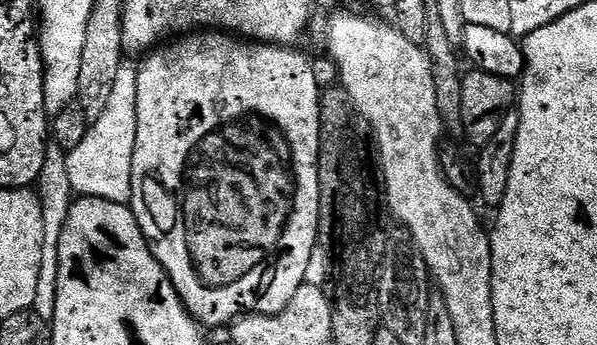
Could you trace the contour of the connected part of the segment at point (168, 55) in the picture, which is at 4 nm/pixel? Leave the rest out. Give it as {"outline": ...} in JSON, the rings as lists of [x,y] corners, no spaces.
{"outline":[[[204,29],[199,33],[189,33],[183,37],[172,41],[169,47],[161,46],[153,50],[147,56],[148,59],[141,65],[140,71],[135,72],[136,88],[138,89],[138,133],[136,134],[136,148],[134,149],[134,165],[132,166],[132,197],[130,206],[142,233],[148,239],[148,248],[154,253],[154,257],[162,265],[162,269],[168,275],[169,281],[174,285],[178,297],[184,302],[184,308],[197,323],[208,327],[220,327],[223,323],[231,324],[240,319],[245,313],[250,315],[277,315],[284,311],[294,293],[298,292],[300,286],[305,284],[304,274],[306,265],[310,265],[310,253],[318,246],[318,236],[320,234],[320,92],[322,83],[316,80],[316,71],[312,68],[312,63],[304,55],[292,51],[288,45],[273,45],[270,43],[258,43],[255,41],[245,41],[231,33],[225,33],[215,29]]]}

